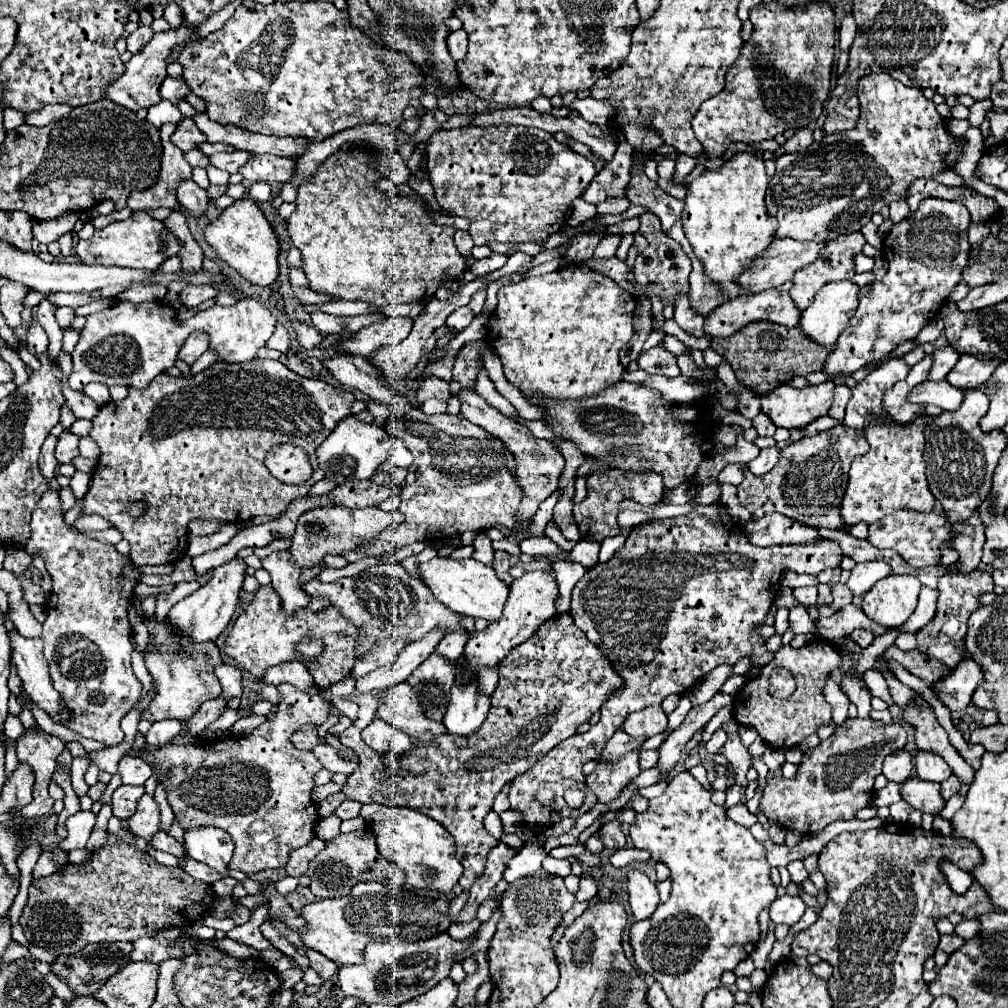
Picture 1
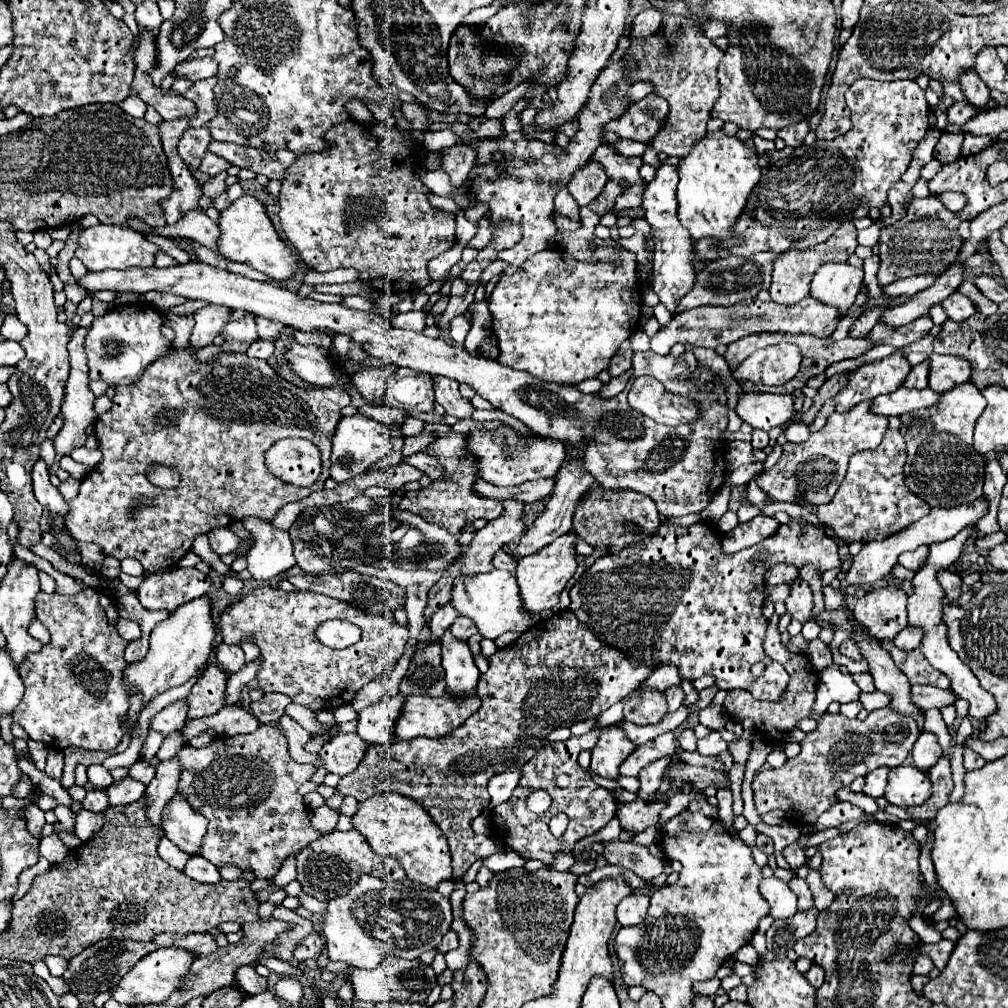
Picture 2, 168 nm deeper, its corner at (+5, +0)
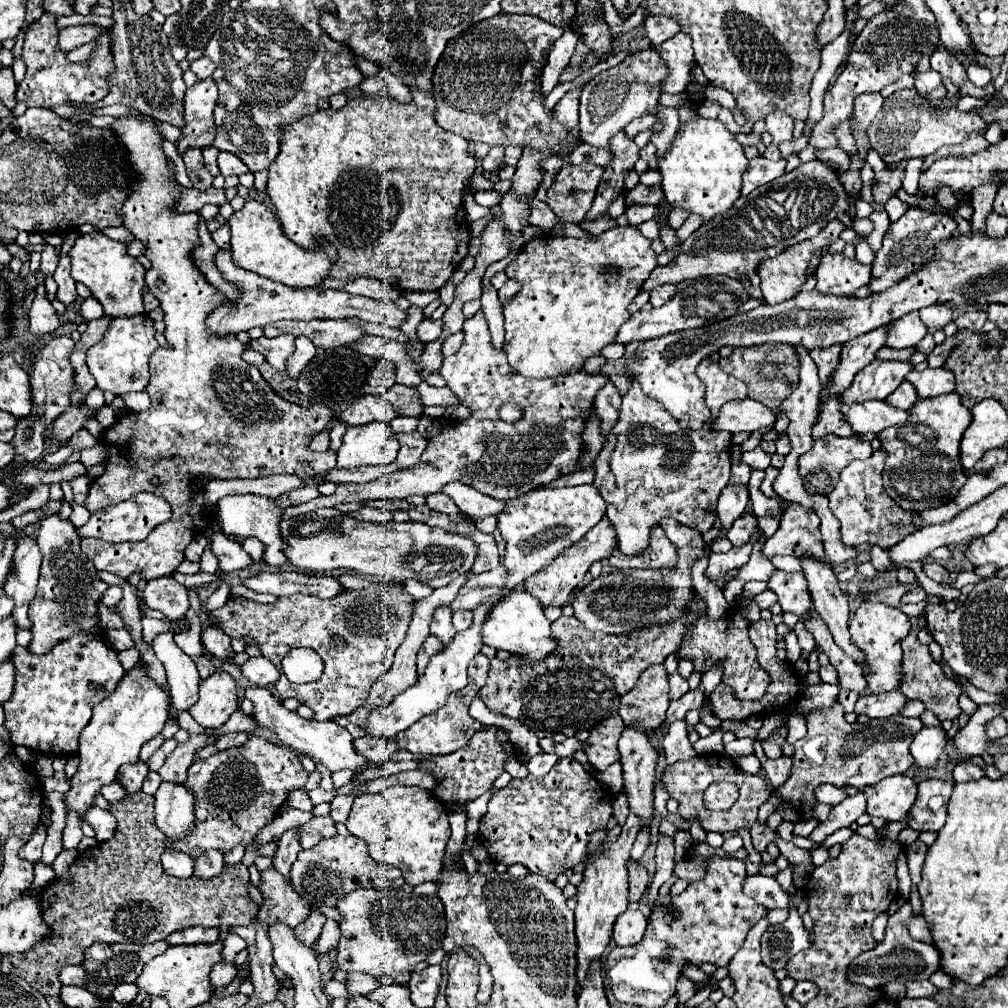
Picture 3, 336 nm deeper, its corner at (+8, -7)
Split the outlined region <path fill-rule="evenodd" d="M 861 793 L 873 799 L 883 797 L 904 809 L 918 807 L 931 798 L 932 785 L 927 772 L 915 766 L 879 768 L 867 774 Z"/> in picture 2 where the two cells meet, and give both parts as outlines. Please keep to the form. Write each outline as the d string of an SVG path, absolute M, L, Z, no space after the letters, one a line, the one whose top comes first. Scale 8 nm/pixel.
M915 766L894 767L888 773L883 798L904 809L918 807L931 798L932 785L927 772Z
M879 768L872 771L872 773L867 774L865 777L865 784L861 793L869 797L876 799L883 796L885 786L887 786L888 773L891 769Z

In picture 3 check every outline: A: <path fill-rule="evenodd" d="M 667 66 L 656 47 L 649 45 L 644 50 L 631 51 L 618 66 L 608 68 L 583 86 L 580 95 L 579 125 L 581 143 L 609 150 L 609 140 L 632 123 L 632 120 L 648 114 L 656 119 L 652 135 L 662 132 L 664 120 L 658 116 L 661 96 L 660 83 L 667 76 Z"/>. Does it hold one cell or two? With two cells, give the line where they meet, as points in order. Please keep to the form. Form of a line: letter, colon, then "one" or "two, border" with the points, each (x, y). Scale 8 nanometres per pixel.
A: one

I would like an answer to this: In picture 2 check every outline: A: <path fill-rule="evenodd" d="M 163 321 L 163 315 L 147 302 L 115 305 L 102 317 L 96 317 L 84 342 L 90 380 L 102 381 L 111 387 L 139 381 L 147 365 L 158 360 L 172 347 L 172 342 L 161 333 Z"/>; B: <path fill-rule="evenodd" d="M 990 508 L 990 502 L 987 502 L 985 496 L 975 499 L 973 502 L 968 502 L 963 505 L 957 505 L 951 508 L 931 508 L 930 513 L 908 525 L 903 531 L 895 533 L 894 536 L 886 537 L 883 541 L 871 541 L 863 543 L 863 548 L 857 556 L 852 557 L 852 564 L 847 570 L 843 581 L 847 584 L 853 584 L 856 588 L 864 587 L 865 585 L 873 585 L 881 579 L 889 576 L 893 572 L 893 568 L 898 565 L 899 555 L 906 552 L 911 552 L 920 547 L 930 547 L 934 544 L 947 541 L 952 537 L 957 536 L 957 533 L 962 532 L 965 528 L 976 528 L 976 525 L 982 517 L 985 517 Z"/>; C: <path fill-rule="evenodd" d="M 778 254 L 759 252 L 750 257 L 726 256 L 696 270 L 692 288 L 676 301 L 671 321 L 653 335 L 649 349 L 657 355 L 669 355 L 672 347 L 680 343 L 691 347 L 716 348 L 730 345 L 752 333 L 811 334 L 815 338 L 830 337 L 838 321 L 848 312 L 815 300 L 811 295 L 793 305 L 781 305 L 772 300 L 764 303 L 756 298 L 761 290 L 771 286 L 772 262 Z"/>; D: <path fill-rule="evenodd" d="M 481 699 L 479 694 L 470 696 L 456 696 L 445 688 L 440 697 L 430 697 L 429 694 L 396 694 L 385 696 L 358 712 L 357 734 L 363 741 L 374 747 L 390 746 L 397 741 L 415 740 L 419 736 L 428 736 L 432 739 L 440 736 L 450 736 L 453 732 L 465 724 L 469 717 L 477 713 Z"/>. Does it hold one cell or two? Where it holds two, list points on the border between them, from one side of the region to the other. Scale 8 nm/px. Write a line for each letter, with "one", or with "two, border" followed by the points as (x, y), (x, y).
A: one
B: one
C: two, border (755, 297), (752, 296), (728, 306), (703, 305), (674, 315)
D: two, border (407, 695), (400, 715), (394, 724), (395, 738), (397, 740)

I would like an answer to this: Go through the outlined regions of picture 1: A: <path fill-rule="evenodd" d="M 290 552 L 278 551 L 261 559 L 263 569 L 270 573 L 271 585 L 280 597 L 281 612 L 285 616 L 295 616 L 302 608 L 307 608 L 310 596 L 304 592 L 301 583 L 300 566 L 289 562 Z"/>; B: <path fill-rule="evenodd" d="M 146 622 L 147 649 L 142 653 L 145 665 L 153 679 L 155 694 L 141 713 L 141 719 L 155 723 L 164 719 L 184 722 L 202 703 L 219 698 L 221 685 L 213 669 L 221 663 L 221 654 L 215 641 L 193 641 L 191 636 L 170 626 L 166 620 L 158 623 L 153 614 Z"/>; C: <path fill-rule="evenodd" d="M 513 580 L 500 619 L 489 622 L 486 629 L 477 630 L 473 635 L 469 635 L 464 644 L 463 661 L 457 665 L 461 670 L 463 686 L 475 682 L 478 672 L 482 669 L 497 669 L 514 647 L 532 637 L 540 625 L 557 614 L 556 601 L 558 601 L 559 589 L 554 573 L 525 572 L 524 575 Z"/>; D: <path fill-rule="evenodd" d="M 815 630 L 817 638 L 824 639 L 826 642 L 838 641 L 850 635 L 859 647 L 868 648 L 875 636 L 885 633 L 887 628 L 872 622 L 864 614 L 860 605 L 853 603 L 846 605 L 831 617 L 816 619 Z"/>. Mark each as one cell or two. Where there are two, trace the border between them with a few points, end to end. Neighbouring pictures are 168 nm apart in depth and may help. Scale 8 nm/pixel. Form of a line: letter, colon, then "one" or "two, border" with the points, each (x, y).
A: one
B: one
C: one
D: two, border (851, 635), (856, 628), (869, 629), (875, 635)

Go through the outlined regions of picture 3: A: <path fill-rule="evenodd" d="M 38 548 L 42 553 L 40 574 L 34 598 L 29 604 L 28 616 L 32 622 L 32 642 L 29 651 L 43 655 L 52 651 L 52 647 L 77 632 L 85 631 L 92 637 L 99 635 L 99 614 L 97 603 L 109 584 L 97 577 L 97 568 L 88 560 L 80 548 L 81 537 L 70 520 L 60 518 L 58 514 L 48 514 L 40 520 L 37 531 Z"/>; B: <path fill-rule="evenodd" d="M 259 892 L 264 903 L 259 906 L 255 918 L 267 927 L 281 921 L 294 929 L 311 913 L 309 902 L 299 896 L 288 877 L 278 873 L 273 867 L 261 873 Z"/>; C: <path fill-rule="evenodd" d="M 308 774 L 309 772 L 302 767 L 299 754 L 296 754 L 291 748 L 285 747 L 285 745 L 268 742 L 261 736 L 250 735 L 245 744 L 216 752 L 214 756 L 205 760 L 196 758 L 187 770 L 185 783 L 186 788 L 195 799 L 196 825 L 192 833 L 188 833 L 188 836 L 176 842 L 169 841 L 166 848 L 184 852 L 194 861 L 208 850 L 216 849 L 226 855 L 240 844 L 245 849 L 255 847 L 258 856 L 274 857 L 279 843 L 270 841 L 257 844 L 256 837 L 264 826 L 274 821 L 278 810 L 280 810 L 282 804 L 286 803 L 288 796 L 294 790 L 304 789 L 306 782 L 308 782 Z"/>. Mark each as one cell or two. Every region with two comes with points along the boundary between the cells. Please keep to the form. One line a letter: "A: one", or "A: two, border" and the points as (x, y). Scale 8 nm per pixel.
A: one
B: one
C: one

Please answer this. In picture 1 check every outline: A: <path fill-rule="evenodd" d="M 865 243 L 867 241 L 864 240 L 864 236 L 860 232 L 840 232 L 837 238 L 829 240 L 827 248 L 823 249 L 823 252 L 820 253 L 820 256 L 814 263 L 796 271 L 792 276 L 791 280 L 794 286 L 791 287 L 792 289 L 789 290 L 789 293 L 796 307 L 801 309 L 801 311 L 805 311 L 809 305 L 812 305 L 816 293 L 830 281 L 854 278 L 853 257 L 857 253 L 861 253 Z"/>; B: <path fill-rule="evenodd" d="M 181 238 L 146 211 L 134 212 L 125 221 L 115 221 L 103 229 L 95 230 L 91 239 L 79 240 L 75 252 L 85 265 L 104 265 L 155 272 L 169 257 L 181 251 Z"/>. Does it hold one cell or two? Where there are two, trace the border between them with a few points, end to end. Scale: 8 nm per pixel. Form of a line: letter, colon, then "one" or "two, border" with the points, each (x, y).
A: one
B: one

